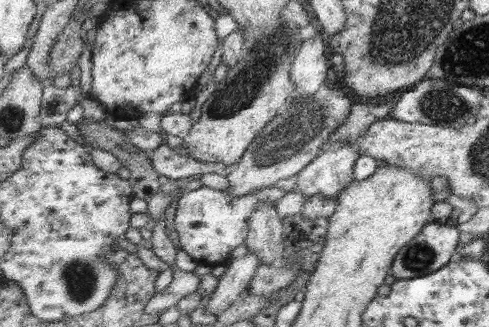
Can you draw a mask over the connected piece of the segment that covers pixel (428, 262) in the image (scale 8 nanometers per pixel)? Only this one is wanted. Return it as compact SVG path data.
M433 221L407 244L395 258L392 275L411 279L438 272L451 263L453 251L460 247L459 229L449 221Z

